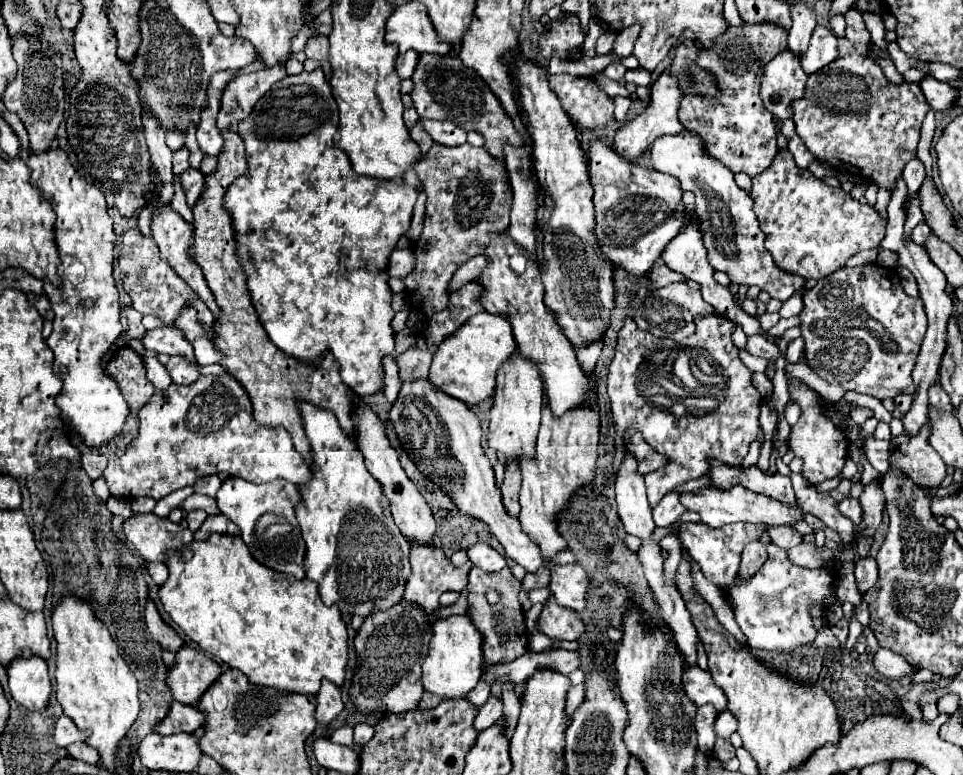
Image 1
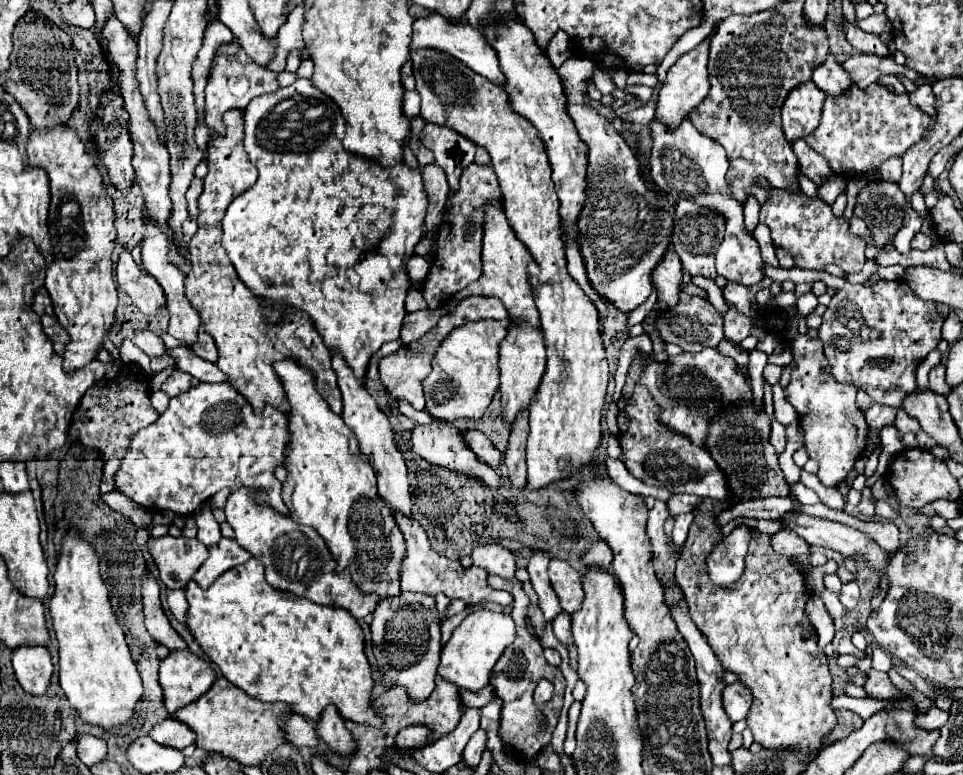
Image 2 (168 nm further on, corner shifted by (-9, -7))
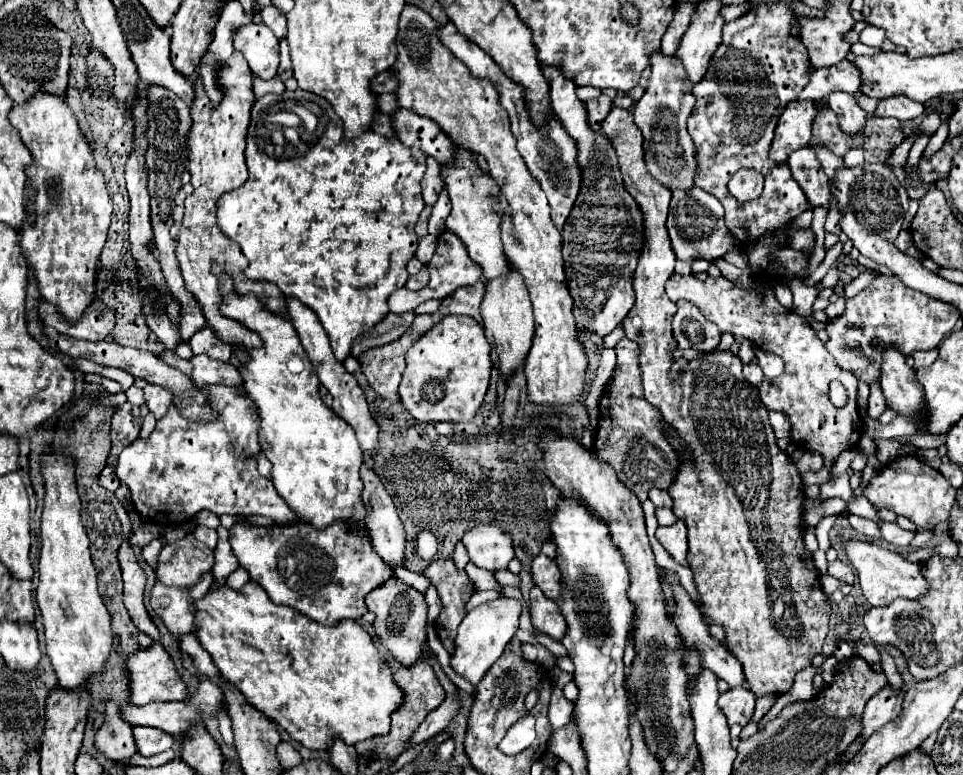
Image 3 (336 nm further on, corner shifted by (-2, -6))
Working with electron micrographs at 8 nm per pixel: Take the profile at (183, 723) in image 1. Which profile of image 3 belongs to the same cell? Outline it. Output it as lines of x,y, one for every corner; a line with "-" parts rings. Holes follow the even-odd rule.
135,726
133,736
135,736
135,744
137,744
137,750
141,752
141,756
153,756
153,754
165,752
173,746
173,736
157,730
157,728

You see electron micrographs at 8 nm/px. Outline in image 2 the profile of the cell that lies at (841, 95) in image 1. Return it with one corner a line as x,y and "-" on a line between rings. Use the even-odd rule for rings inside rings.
872,83
866,91
852,85
848,97
826,97
820,125
806,137
806,143
828,159
836,175
865,174
870,165
878,169
890,157
902,157
928,129
930,117
908,105
908,95
894,95

